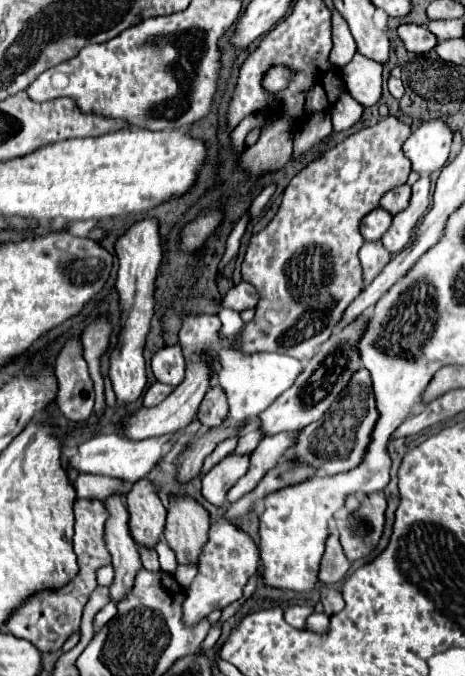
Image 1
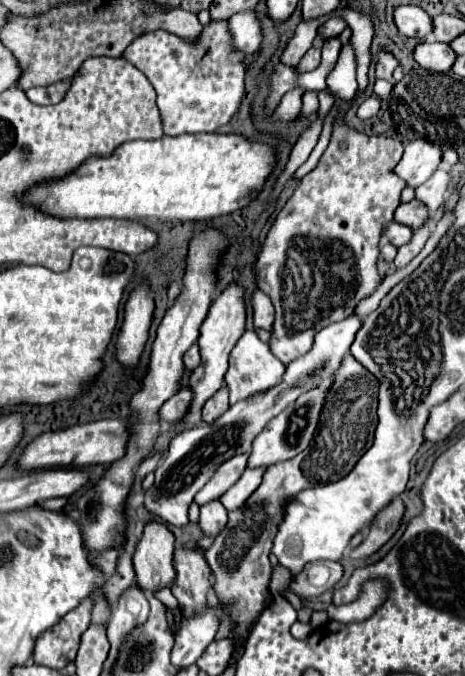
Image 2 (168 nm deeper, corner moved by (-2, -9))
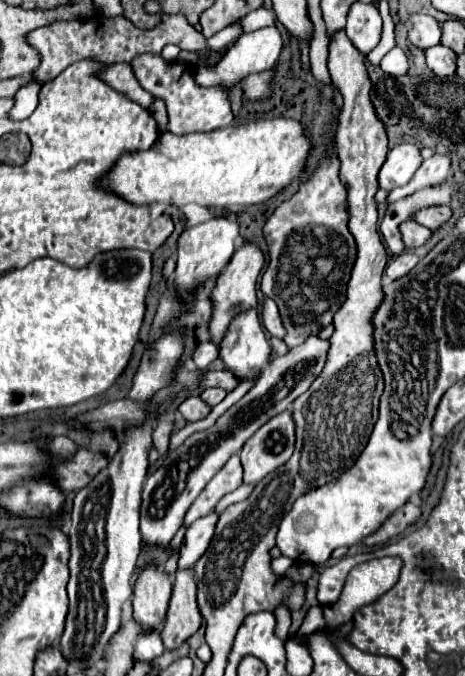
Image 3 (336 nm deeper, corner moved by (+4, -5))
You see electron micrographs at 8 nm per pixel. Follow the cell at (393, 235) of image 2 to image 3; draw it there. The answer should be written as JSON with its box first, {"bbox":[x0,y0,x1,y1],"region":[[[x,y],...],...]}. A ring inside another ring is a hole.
{"bbox":[400,219,432,249],"region":[[[410,219],[408,223],[402,223],[402,225],[400,225],[400,235],[402,235],[402,239],[404,239],[406,249],[416,249],[416,247],[420,247],[424,241],[428,241],[430,233],[432,233],[430,229],[418,225],[418,223],[412,221],[412,219]]]}

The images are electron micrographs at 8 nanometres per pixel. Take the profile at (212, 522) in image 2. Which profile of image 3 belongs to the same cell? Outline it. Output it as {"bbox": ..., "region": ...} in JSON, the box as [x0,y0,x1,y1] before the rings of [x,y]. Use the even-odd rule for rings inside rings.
{"bbox":[178,511,218,569],"region":[[[212,511],[210,515],[204,515],[200,519],[196,519],[188,531],[186,537],[180,545],[180,559],[178,559],[178,567],[180,569],[188,569],[194,567],[194,563],[204,555],[204,551],[210,545],[210,539],[214,535],[214,527],[218,521],[218,513]]]}

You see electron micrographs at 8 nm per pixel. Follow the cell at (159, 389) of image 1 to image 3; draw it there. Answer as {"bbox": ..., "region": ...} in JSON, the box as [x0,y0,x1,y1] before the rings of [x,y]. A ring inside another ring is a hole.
{"bbox":[178,397,210,421],"region":[[[188,397],[178,405],[178,411],[186,421],[198,421],[210,413],[210,407],[200,397]]]}

